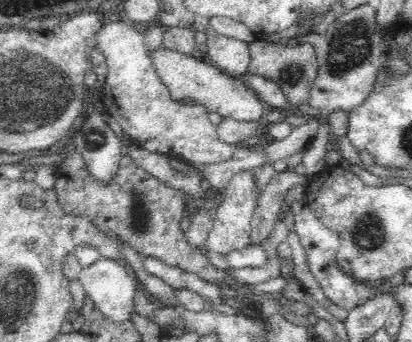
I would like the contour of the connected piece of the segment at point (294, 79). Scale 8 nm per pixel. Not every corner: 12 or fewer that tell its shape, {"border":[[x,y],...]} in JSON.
{"border":[[248,43],[249,74],[277,83],[292,113],[309,104],[312,44]]}

